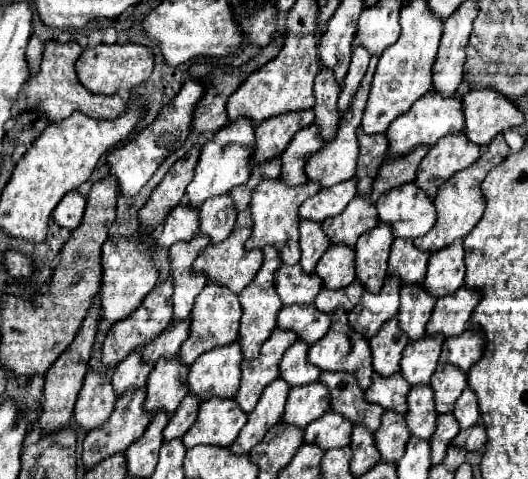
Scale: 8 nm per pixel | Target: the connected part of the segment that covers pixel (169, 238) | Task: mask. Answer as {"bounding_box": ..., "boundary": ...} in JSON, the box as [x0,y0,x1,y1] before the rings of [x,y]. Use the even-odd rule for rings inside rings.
{"bounding_box":[155,201,199,247],"boundary":[[[183,201],[167,215],[155,245],[171,247],[177,241],[189,241],[197,233],[199,233],[199,207],[191,207],[187,201]]]}

